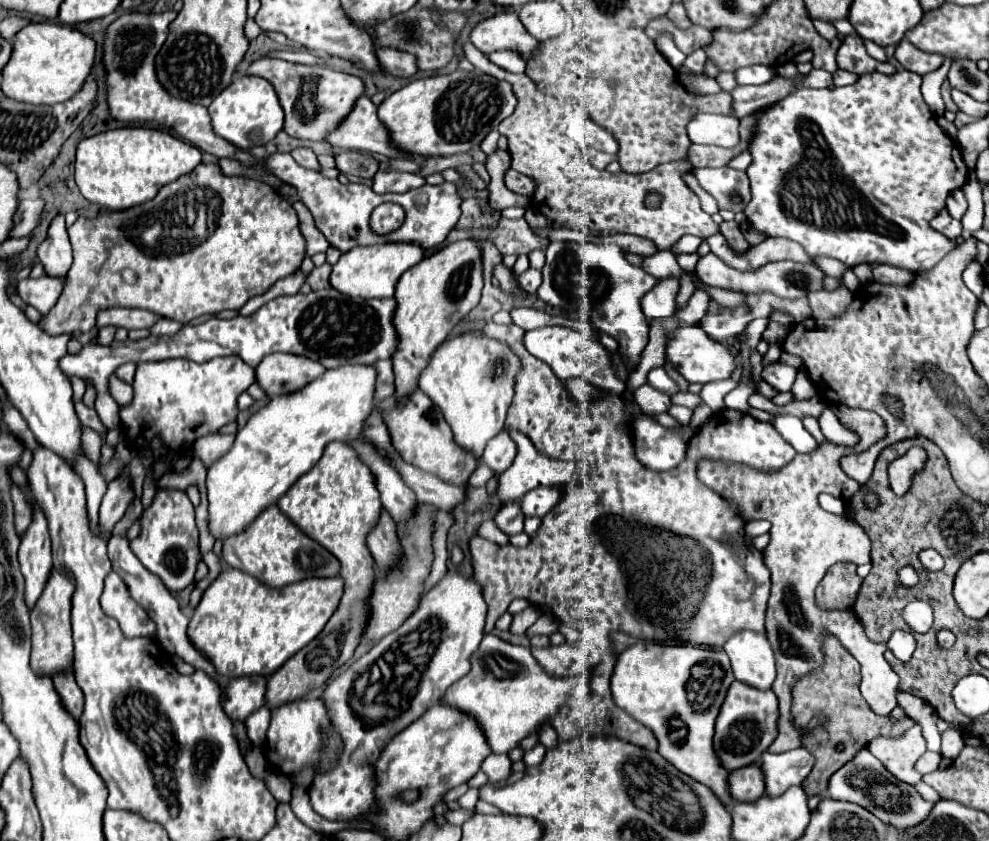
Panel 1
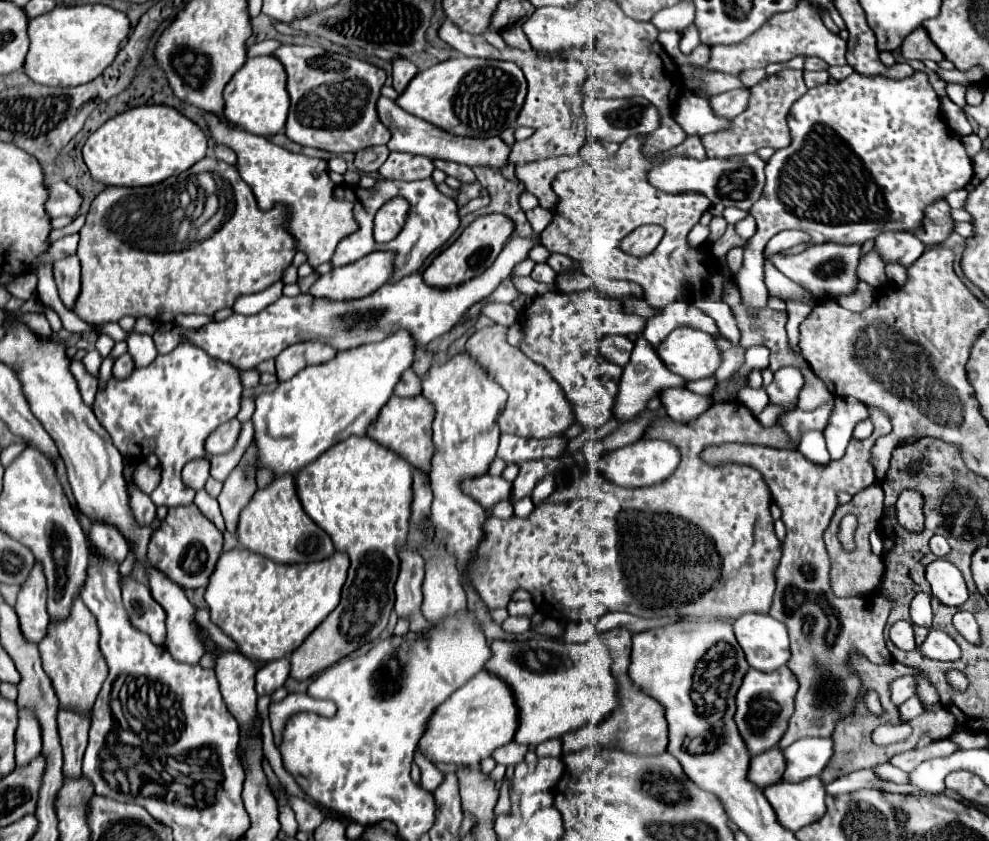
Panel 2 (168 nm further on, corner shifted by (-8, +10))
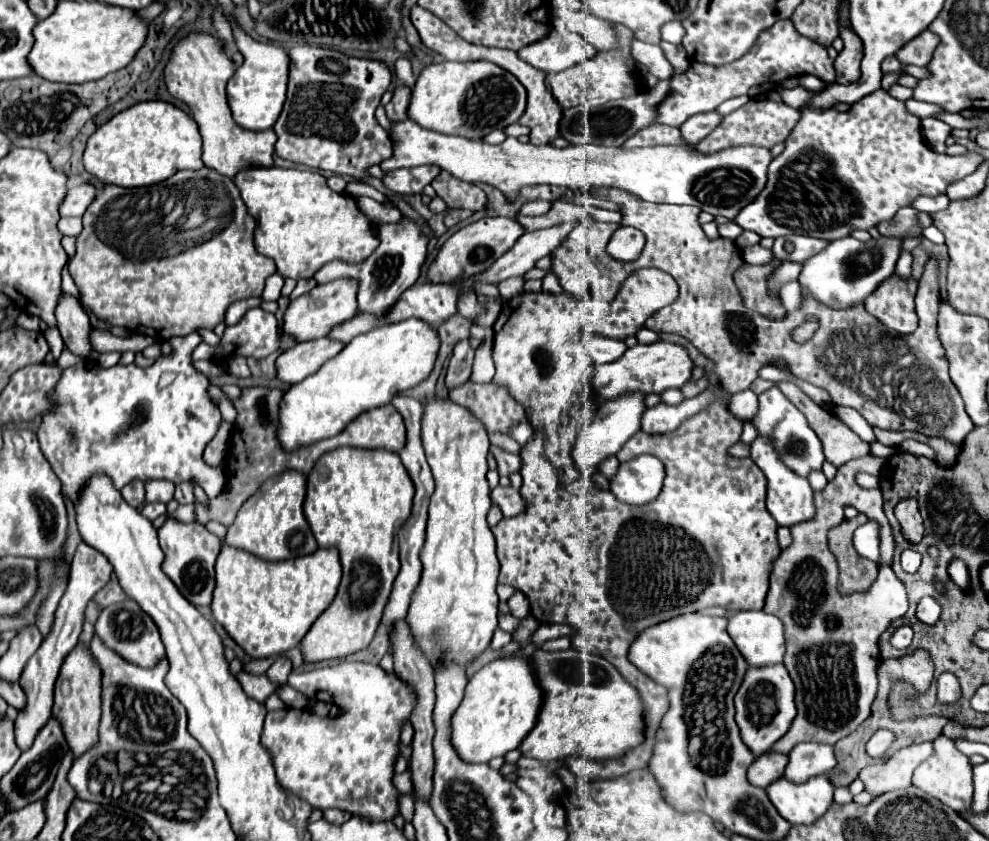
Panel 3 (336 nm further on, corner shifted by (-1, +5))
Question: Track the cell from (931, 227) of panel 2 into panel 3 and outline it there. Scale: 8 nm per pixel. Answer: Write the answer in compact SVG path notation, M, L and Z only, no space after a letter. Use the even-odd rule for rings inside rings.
M904 206L896 212L896 216L888 222L880 222L876 228L884 236L896 236L896 238L910 238L920 236L922 230L916 226L916 210L910 206Z

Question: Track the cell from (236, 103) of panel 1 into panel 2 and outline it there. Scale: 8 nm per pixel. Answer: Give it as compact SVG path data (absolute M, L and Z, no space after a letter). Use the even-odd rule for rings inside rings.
M273 55L247 59L245 65L231 77L223 91L225 119L255 135L271 137L279 133L285 127L289 113L289 93L285 89L285 79L287 79L285 69Z

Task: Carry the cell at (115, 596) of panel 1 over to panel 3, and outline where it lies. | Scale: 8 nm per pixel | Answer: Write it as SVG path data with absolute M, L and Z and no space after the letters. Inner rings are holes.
M124 600L104 608L94 624L94 634L102 640L106 648L114 650L126 662L136 664L140 668L152 668L156 666L156 662L160 662L166 656L166 650L154 620L134 600Z

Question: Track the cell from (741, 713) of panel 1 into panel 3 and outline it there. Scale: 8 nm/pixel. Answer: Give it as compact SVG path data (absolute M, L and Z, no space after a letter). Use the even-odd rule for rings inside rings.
M772 664L772 666L748 668L744 682L734 698L734 704L736 704L736 722L740 726L744 744L752 750L754 756L768 752L772 748L772 744L788 732L788 728L796 716L794 682L792 682L786 666Z

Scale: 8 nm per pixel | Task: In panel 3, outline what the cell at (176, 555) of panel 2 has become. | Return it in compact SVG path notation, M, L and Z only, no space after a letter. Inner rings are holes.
M168 518L166 524L158 530L158 538L160 538L160 548L166 554L164 572L176 584L180 594L194 606L210 606L214 590L214 562L222 546L220 538L210 534L198 522L182 524L172 518Z

